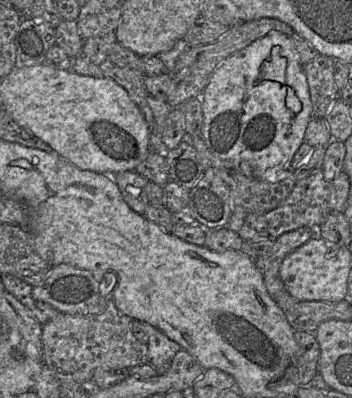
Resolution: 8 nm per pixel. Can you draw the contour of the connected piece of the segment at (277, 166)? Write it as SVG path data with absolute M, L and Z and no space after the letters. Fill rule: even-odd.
M270 31L224 60L210 75L201 102L201 137L212 153L221 159L232 161L238 167L241 162L247 162L251 167L251 176L263 181L274 183L288 176L292 159L305 141L305 132L312 118L312 102L304 65L290 37L278 31ZM288 87L294 90L302 103L302 109L297 113L286 106Z

